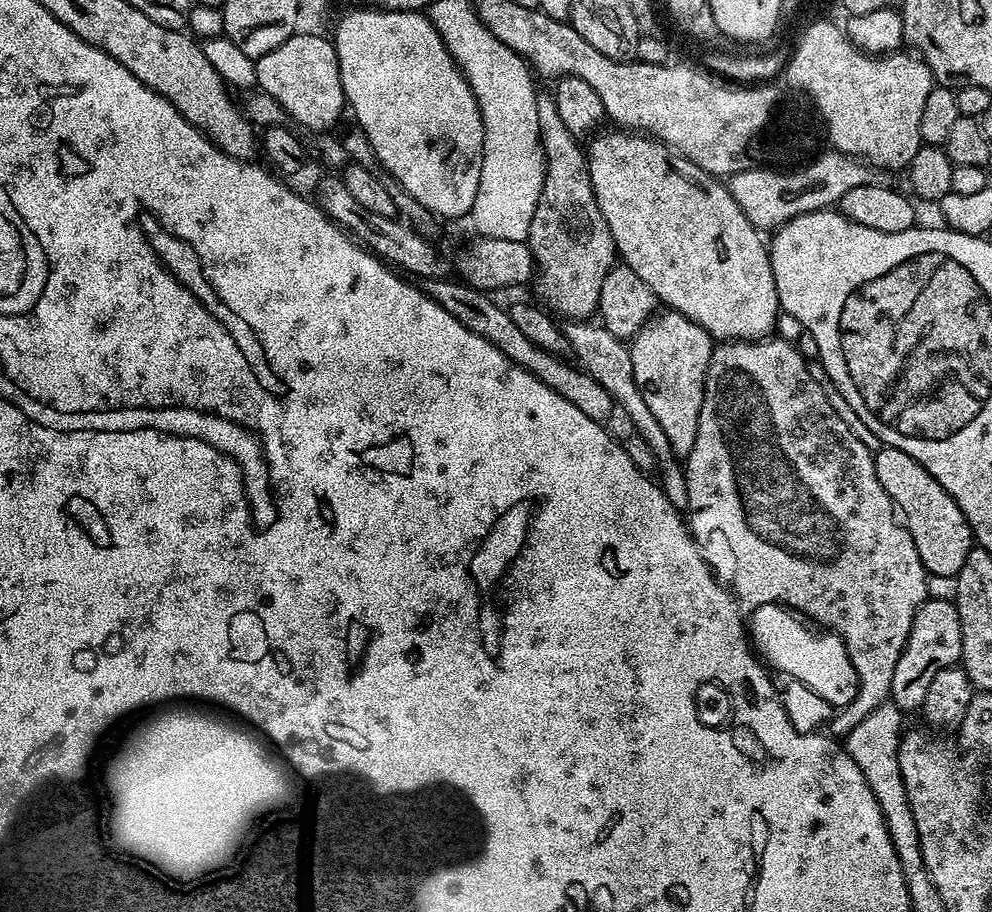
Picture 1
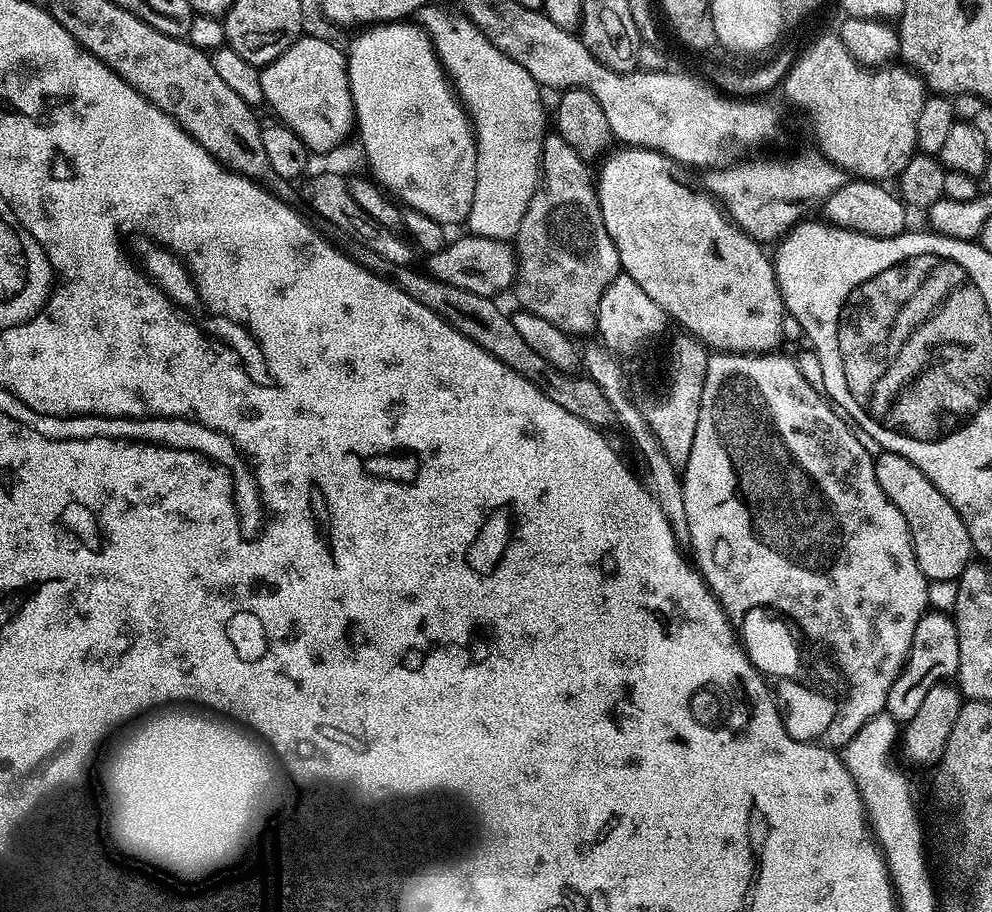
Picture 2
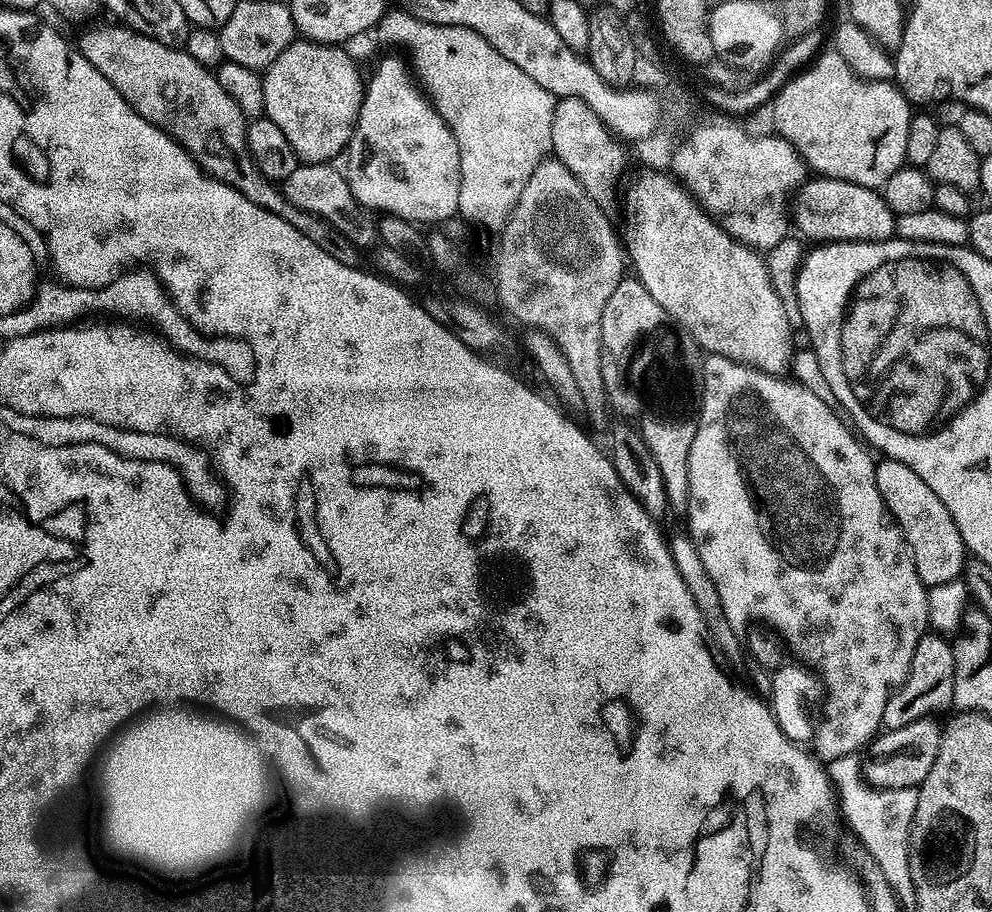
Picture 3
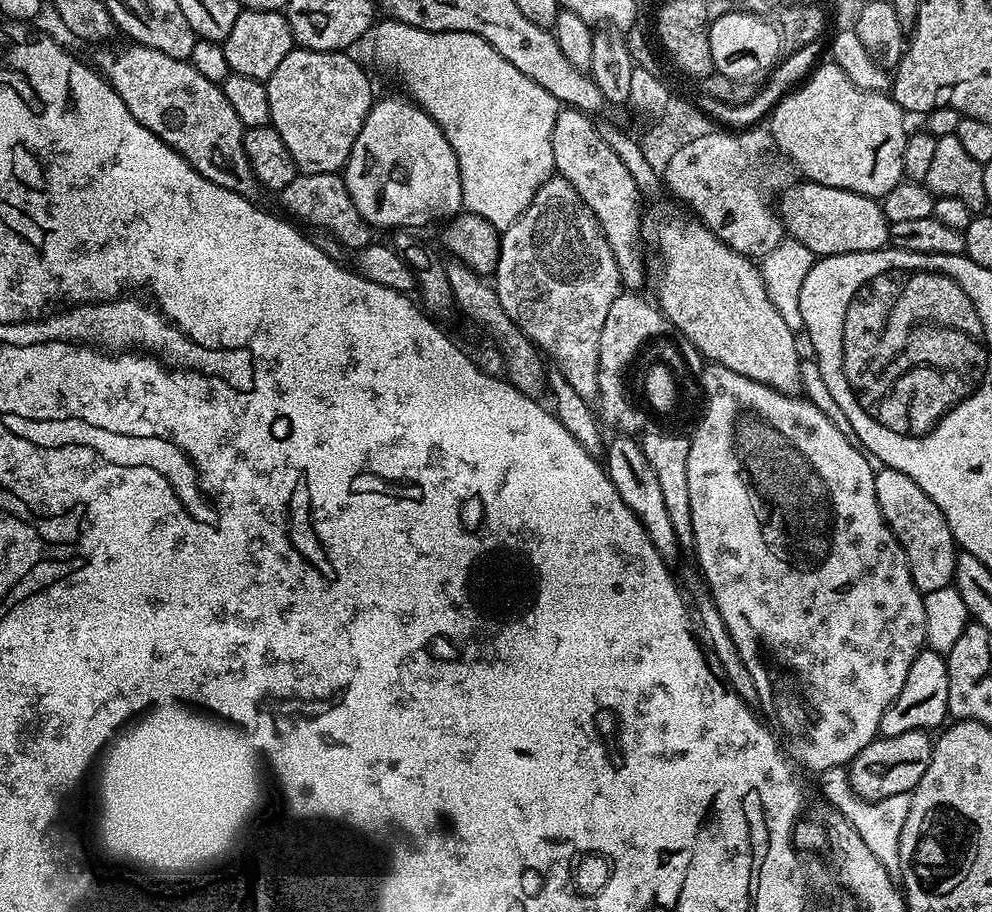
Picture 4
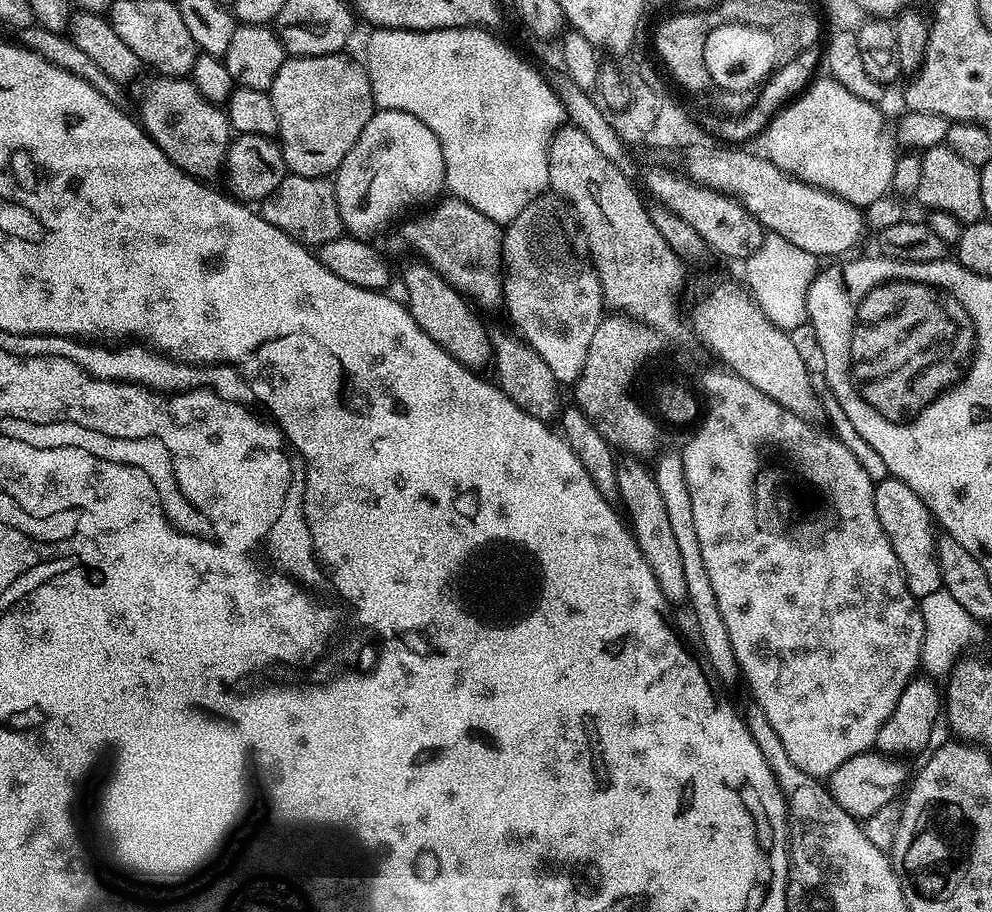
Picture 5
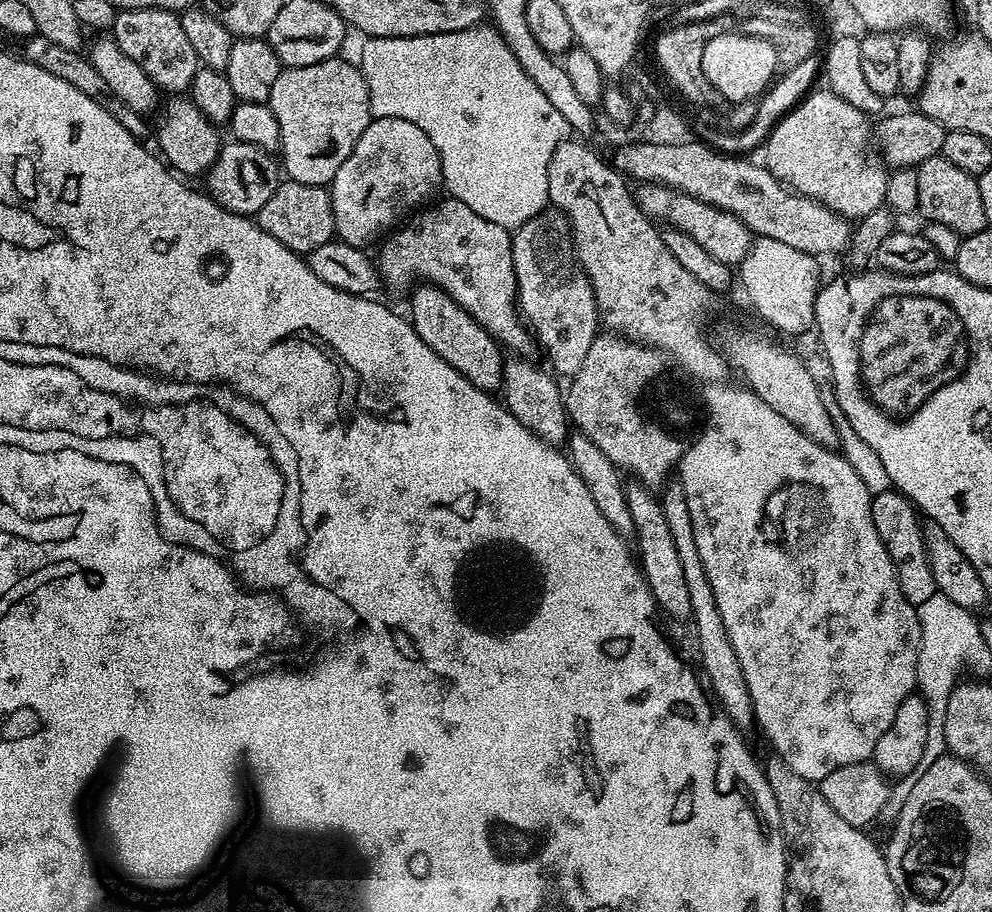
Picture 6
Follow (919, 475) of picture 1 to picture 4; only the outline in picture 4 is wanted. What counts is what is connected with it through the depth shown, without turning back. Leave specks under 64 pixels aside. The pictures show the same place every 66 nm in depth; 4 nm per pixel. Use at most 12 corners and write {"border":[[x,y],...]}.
{"border":[[876,472],[882,518],[923,594],[954,581],[958,545],[934,498]]}

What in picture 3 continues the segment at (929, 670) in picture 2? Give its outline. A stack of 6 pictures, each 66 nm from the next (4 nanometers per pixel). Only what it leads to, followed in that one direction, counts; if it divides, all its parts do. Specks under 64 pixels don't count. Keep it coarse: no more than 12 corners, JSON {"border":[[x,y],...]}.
{"border":[[925,632],[908,676],[886,702],[883,727],[951,709],[949,637]]}

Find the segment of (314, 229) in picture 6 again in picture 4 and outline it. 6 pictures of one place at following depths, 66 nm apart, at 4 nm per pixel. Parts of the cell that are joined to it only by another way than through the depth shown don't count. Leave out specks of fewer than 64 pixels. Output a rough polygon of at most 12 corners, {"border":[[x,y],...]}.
{"border":[[335,172],[297,174],[279,192],[287,215],[349,250],[373,229]]}

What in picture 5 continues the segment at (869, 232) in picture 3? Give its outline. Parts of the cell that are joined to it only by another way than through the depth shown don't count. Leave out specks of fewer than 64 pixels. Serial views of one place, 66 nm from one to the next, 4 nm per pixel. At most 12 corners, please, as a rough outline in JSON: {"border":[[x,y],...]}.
{"border":[[740,146],[691,171],[818,258],[863,242],[858,206]]}

